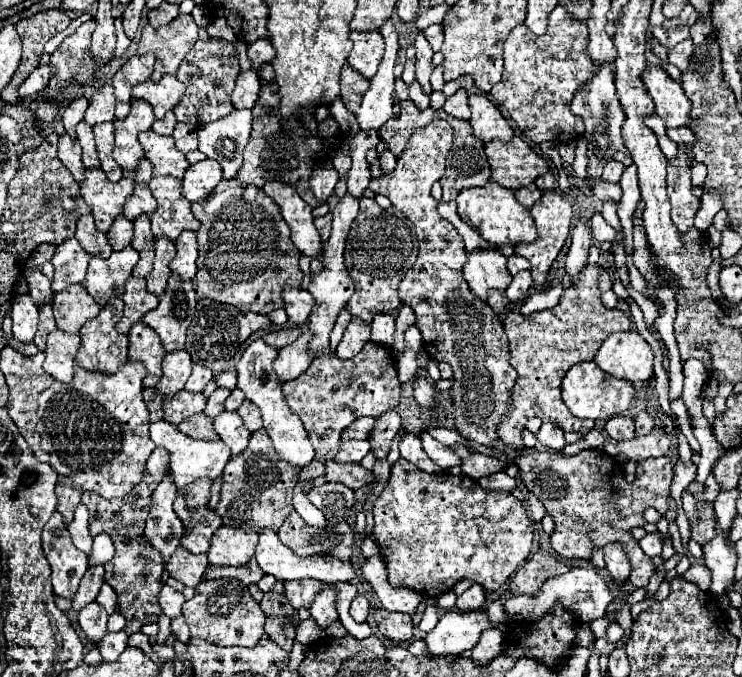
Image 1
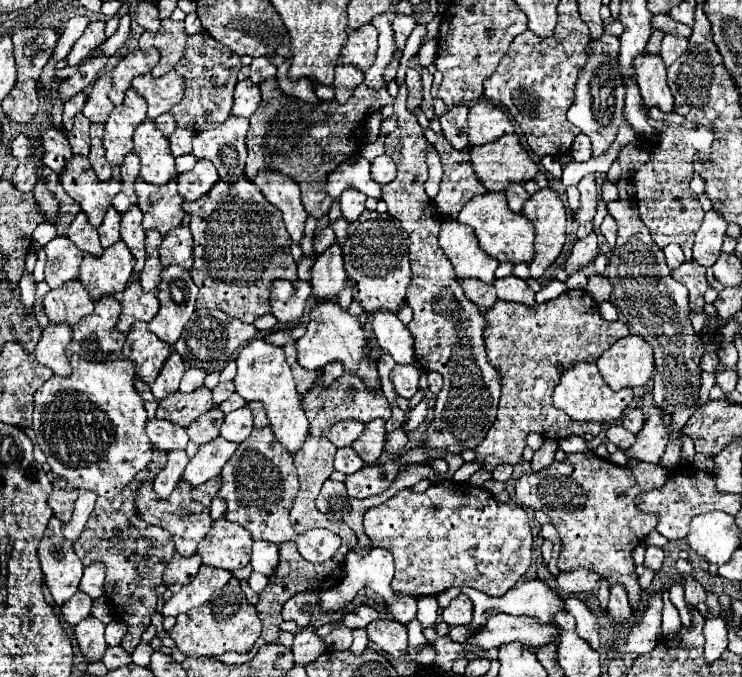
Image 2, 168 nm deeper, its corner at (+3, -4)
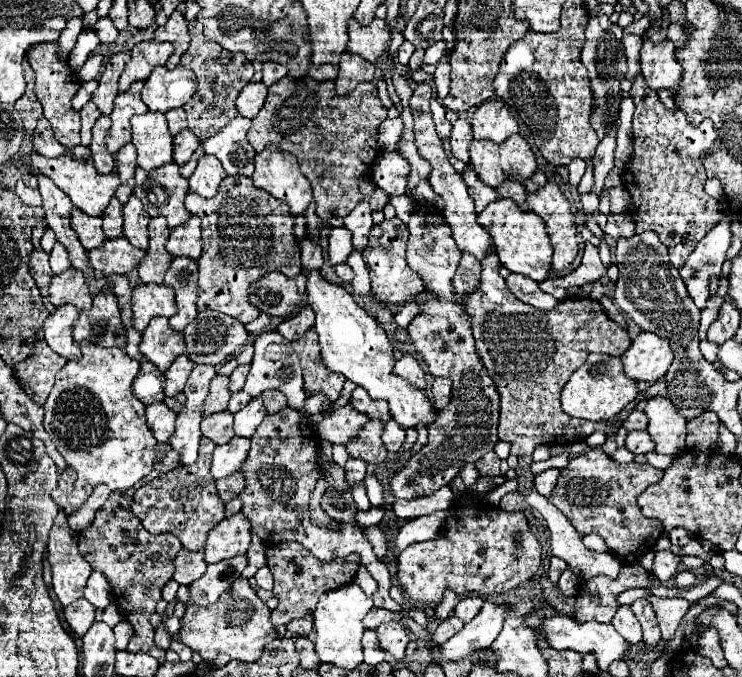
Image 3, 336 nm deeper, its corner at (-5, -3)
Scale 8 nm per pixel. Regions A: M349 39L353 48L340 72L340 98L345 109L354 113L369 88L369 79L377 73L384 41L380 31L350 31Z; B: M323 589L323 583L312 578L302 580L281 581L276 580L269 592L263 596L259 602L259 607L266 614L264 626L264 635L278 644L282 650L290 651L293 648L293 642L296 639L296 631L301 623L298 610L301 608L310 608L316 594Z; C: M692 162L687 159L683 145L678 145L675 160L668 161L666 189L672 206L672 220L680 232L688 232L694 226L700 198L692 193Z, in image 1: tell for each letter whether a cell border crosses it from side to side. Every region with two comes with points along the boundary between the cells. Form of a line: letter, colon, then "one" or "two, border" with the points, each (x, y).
A: two, border (347, 63), (357, 70), (368, 80)
B: two, border (284, 581), (283, 589), (286, 600), (297, 610)
C: one

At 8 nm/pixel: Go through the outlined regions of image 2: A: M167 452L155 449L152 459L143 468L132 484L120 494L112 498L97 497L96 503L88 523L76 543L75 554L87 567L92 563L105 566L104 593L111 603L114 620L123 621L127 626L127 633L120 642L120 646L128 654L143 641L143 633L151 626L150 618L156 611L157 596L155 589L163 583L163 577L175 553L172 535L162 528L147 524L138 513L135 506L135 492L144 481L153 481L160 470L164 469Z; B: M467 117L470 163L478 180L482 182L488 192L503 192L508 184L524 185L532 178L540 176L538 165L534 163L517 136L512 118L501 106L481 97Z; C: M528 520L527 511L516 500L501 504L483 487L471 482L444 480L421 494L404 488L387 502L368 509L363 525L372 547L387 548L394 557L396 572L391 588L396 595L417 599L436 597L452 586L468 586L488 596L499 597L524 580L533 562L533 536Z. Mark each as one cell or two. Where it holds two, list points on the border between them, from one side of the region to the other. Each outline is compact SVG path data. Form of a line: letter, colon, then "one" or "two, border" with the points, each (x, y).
A: one
B: two, border (515, 132), (507, 133), (488, 143), (471, 145), (469, 147)
C: one

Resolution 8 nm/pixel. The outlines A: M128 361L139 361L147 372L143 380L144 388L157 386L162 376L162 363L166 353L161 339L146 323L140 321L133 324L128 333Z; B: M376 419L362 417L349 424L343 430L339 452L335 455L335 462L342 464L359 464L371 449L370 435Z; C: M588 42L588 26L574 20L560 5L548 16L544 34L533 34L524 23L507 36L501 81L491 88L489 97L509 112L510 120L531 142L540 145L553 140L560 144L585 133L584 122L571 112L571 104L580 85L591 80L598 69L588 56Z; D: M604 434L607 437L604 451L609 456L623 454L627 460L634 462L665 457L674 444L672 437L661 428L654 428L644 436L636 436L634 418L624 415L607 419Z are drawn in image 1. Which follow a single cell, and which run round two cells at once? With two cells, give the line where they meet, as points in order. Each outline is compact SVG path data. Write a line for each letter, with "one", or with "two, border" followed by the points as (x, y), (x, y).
A: one
B: two, border (369, 439), (361, 438), (341, 441)
C: one
D: two, border (636, 436), (624, 440), (611, 440), (607, 438)

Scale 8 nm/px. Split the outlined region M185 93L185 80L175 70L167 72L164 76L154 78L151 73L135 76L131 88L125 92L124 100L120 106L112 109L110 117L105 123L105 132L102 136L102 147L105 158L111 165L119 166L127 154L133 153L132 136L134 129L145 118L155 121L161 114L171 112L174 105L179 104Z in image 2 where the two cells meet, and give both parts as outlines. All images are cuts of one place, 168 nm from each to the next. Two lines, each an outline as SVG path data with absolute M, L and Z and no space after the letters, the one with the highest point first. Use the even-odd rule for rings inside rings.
M175 70L154 78L151 73L135 76L131 88L147 103L147 118L155 121L161 114L171 112L185 93L185 80Z
M128 88L120 106L112 109L105 123L102 147L111 165L119 166L127 154L133 153L134 129L147 118L147 103L134 88Z

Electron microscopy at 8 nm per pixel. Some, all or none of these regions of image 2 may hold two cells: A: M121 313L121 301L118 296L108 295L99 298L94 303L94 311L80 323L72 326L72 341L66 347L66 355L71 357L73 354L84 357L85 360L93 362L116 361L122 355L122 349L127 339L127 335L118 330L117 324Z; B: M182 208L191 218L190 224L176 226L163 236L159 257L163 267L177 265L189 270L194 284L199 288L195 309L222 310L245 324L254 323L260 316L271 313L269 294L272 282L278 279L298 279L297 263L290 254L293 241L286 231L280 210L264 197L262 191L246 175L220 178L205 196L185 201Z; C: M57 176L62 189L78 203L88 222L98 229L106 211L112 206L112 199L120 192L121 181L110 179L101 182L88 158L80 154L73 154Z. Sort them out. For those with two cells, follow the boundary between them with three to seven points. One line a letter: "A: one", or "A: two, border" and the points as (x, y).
A: one
B: two, border (189, 226), (192, 236), (192, 264), (189, 271)
C: one

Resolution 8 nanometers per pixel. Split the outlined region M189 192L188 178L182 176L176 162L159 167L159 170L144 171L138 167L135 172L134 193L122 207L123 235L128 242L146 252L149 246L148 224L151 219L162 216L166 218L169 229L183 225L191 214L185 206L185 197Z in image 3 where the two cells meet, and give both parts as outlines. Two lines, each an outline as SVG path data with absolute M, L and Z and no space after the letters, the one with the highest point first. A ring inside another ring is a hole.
M176 162L150 172L141 167L136 169L133 195L140 199L151 219L158 216L166 218L171 230L183 225L191 217L185 206L188 192L188 178L182 176Z
M131 195L131 199L122 207L123 235L128 242L146 252L149 246L149 231L151 217L144 211L140 199Z

